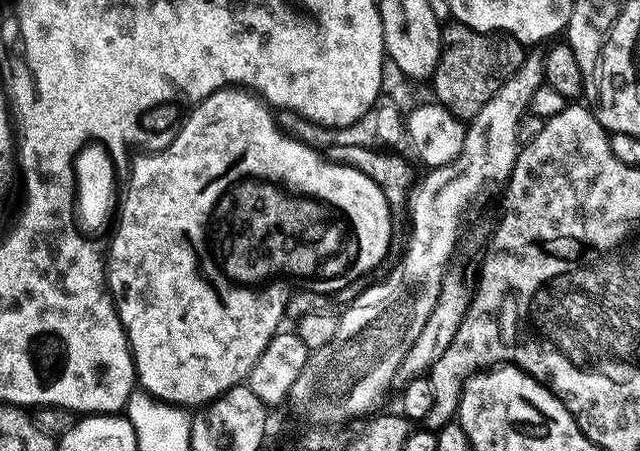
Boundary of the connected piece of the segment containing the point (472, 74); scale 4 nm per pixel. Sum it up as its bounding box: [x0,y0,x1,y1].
[431,23,526,123]

